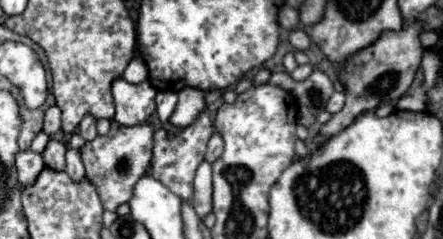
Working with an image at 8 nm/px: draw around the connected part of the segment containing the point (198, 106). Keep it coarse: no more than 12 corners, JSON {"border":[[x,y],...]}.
{"border":[[202,90],[178,92],[170,122],[186,128],[204,112]]}

